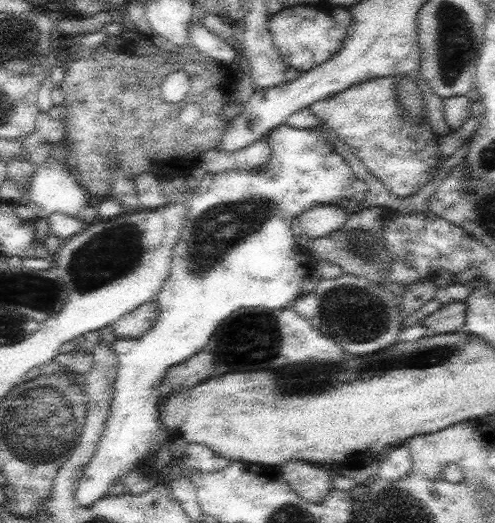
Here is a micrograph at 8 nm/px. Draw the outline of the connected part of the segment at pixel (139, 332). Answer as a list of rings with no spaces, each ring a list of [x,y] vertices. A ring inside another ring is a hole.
[[[156,300],[143,303],[137,310],[125,314],[123,318],[118,319],[113,327],[117,338],[138,338],[145,335],[154,323],[157,321],[159,315],[159,307]]]

